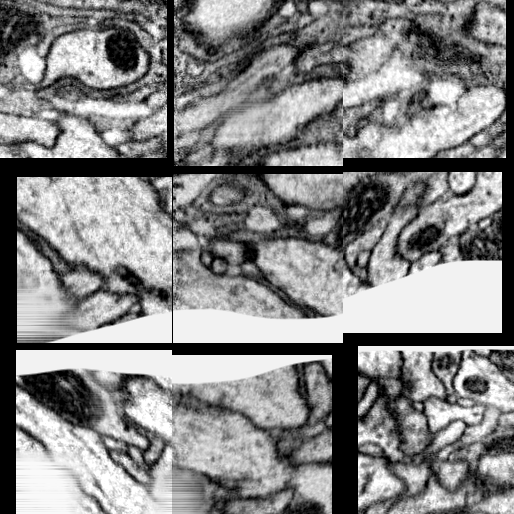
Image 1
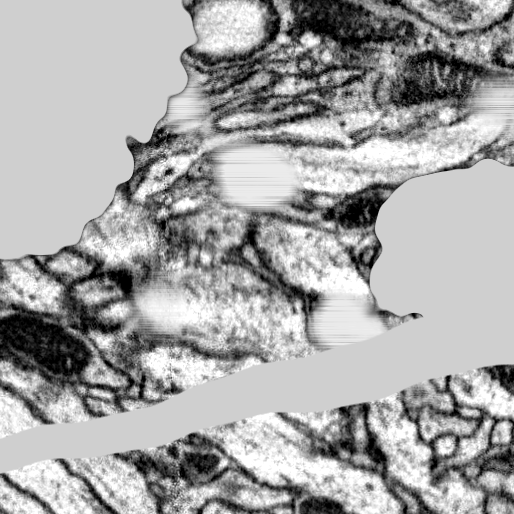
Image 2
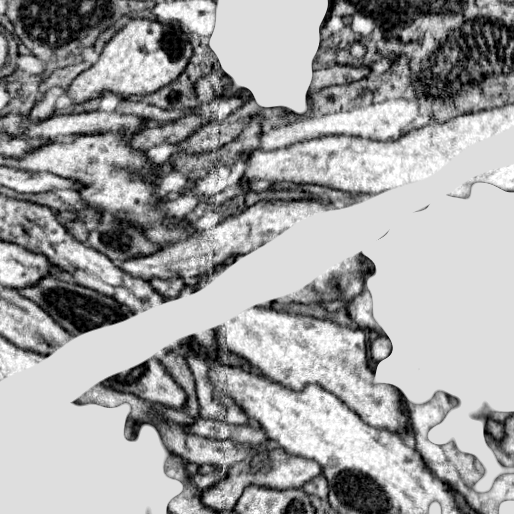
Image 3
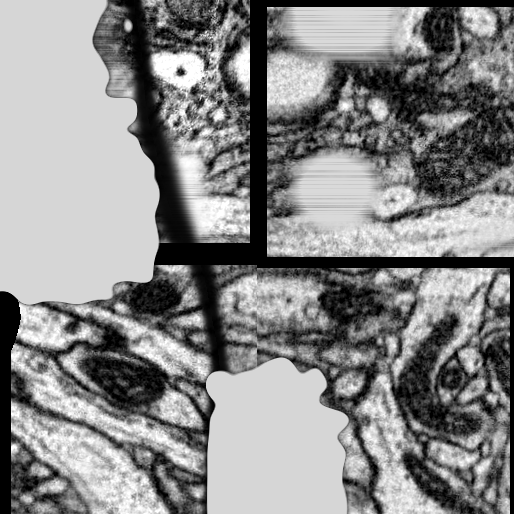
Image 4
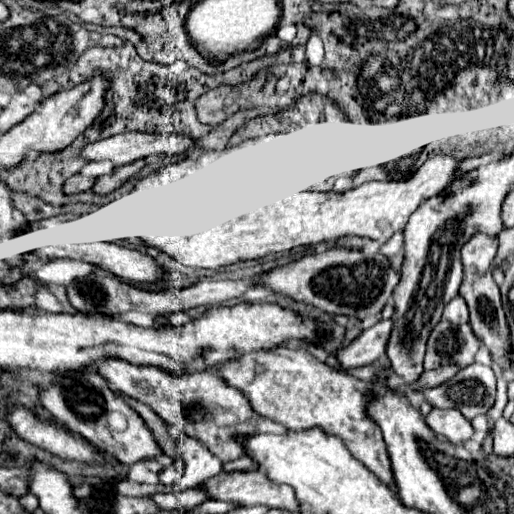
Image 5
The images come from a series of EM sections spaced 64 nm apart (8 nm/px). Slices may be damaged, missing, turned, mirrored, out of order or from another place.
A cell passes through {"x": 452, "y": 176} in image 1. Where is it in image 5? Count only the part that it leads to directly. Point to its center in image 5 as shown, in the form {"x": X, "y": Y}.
{"x": 479, "y": 253}

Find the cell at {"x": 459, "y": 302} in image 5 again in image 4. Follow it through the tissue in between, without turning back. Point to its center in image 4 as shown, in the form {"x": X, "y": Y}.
{"x": 470, "y": 357}

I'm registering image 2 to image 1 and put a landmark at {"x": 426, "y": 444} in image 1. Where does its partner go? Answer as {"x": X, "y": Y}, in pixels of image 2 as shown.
{"x": 417, "y": 458}

